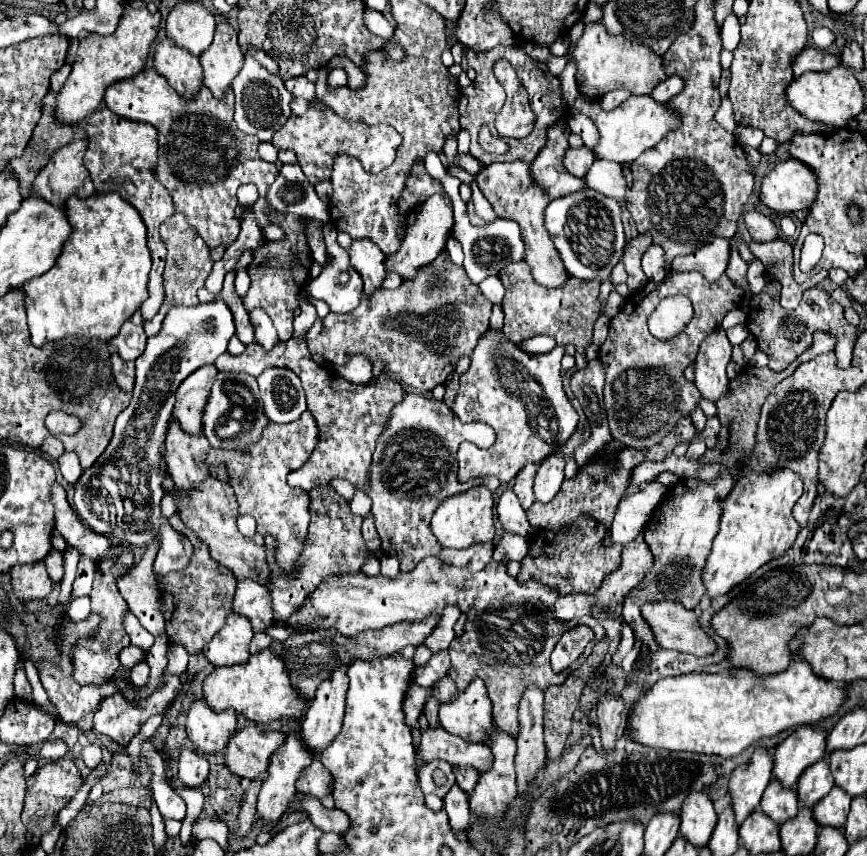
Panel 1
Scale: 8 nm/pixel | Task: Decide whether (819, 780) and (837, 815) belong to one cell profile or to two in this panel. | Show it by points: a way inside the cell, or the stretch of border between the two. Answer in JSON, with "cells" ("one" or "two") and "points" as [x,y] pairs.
{"cells":"two","points":[[812,809],[835,785]]}

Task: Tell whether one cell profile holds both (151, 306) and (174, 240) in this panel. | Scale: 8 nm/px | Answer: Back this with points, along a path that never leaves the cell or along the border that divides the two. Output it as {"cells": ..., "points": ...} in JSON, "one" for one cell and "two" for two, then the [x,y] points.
{"cells":"two","points":[[144,325],[157,315],[164,302],[164,278],[162,275],[165,269],[167,249],[160,237],[160,227],[164,221],[172,218],[176,211]]}

